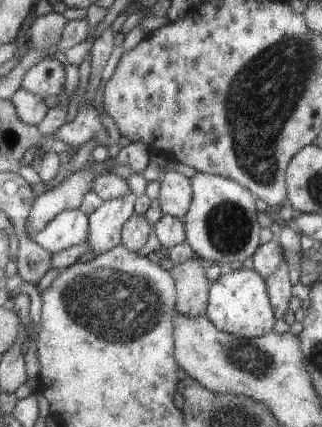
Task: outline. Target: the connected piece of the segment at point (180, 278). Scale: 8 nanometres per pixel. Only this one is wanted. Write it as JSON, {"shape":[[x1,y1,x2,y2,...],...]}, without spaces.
{"shape":[[198,256,175,263,170,271,177,293,176,311,183,315,206,315,211,282,207,279,206,263]]}

